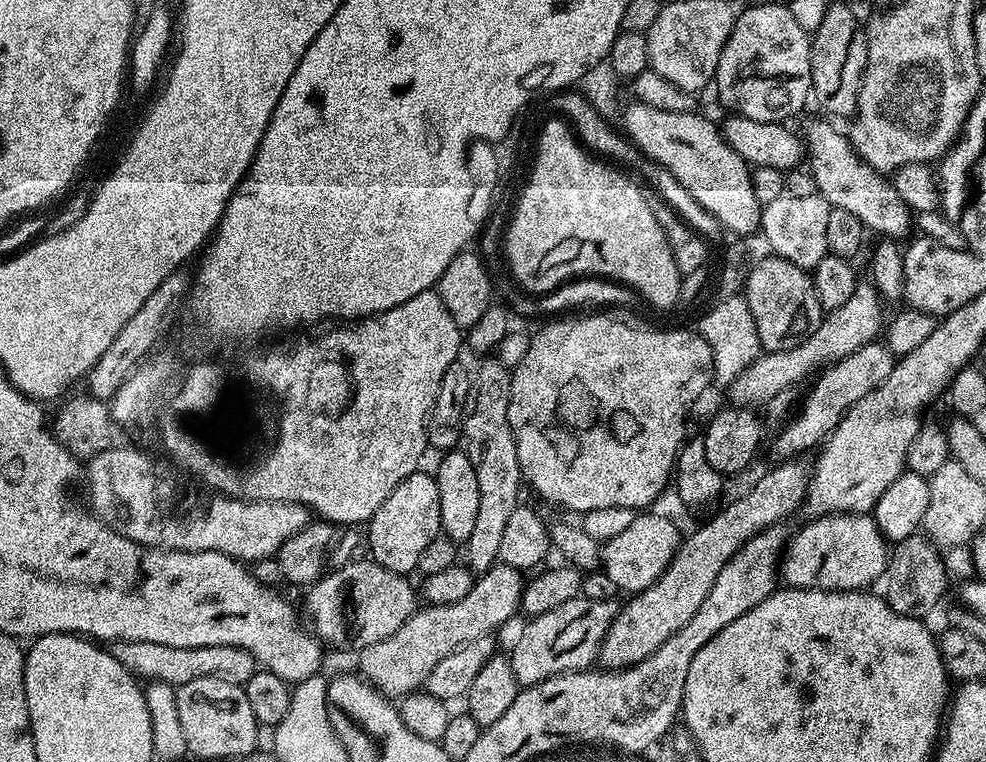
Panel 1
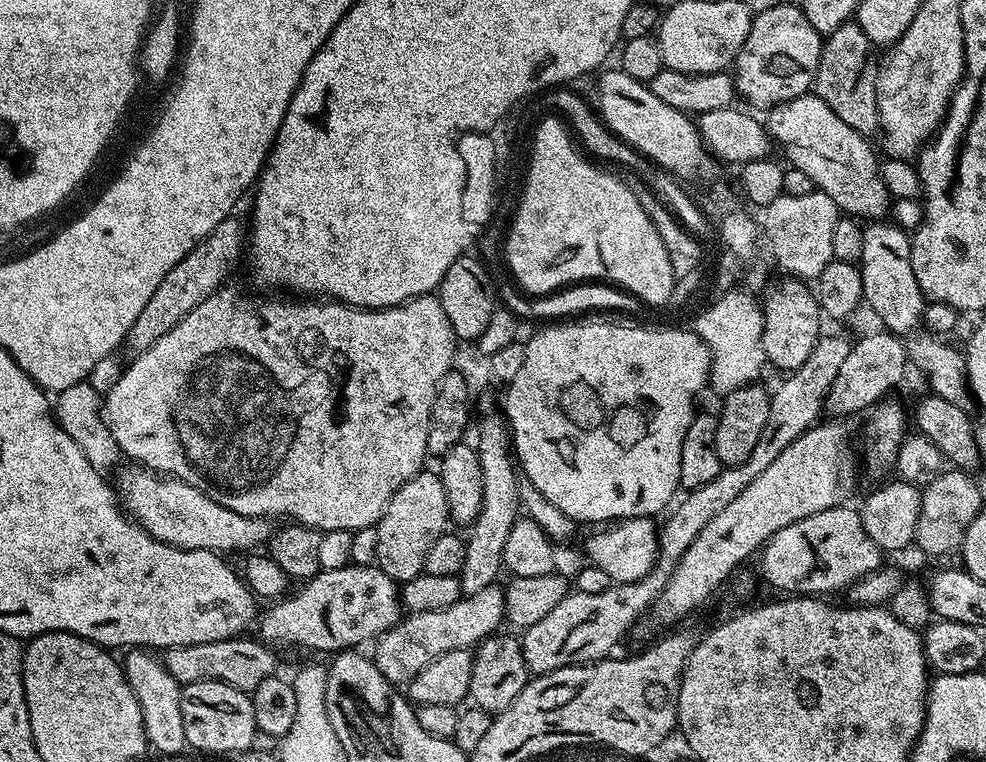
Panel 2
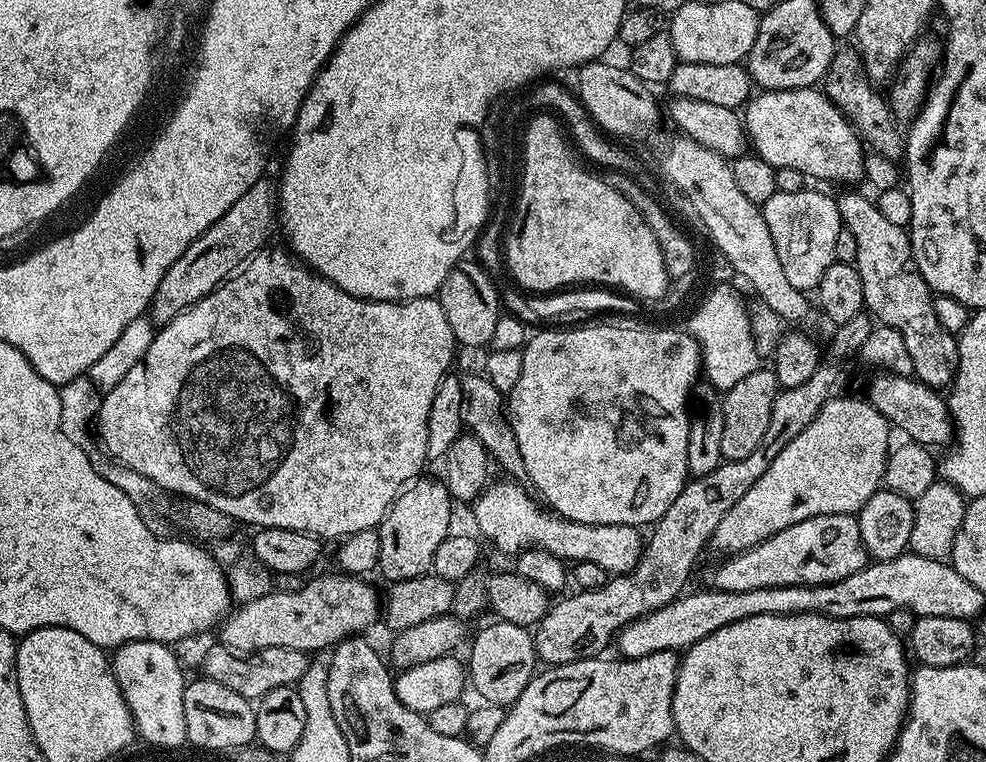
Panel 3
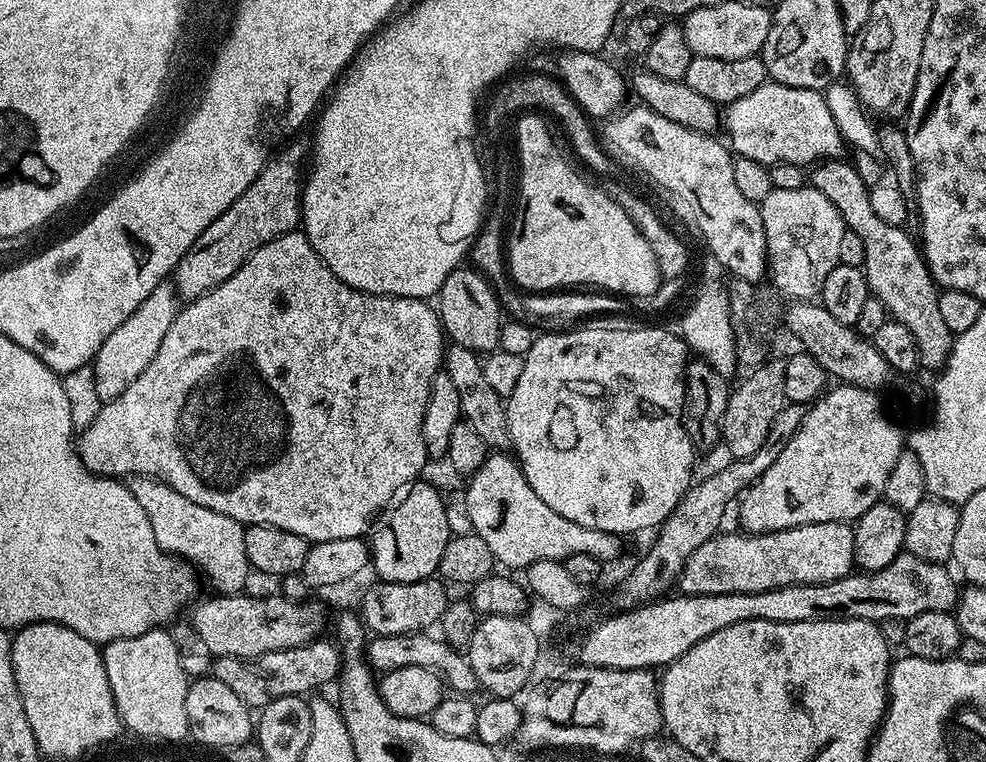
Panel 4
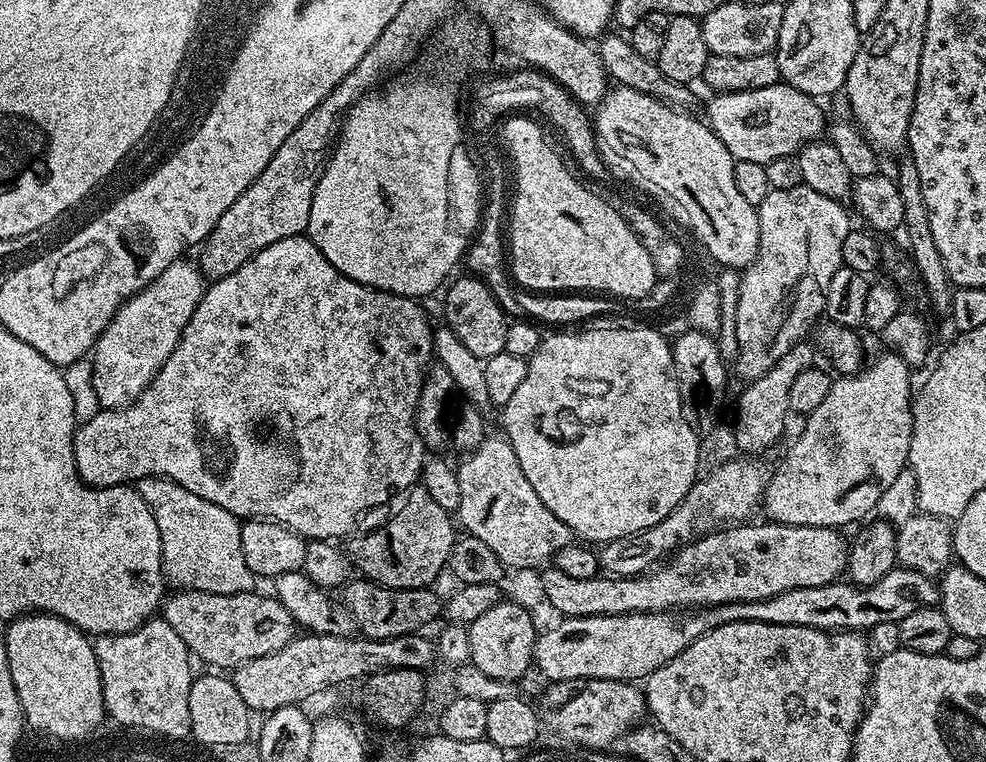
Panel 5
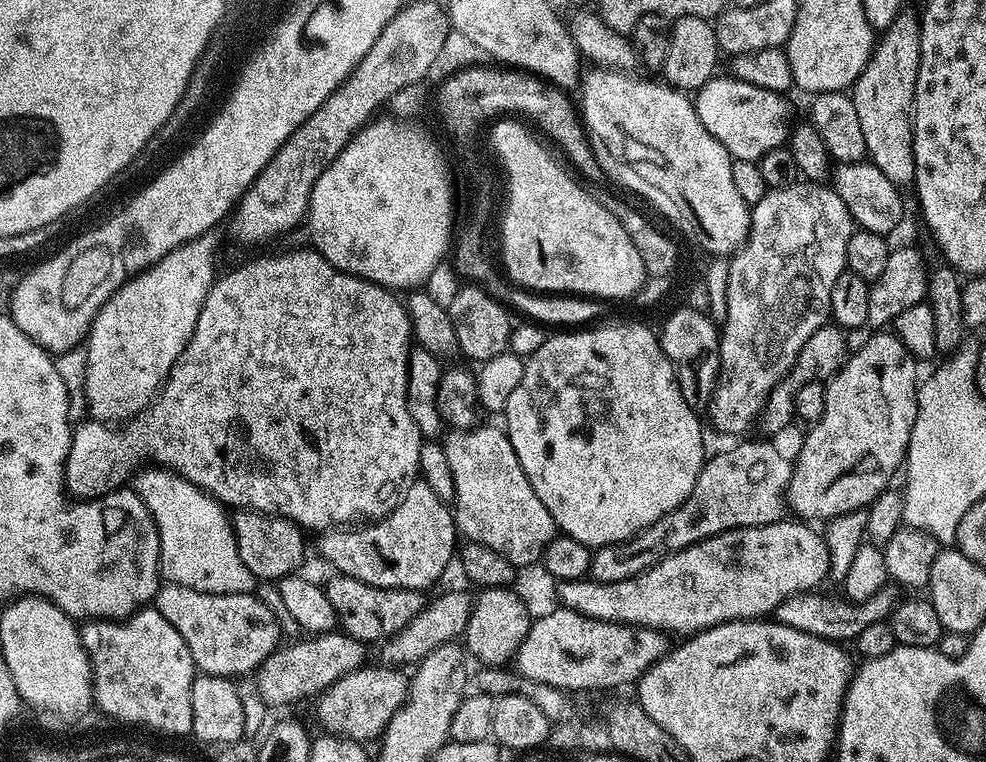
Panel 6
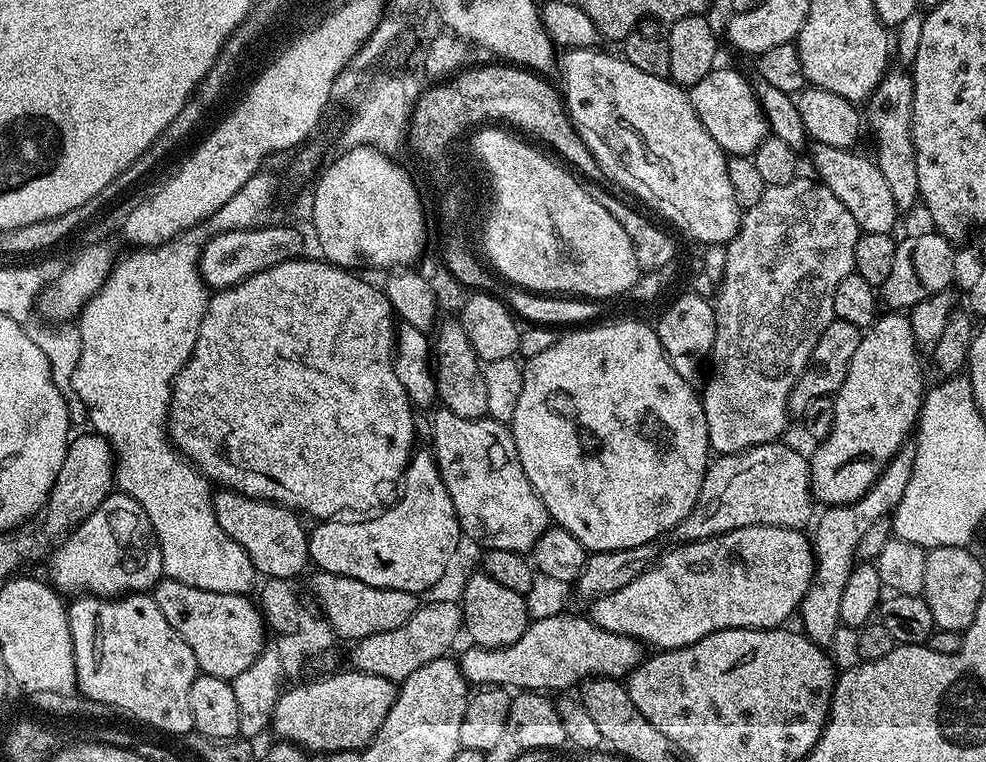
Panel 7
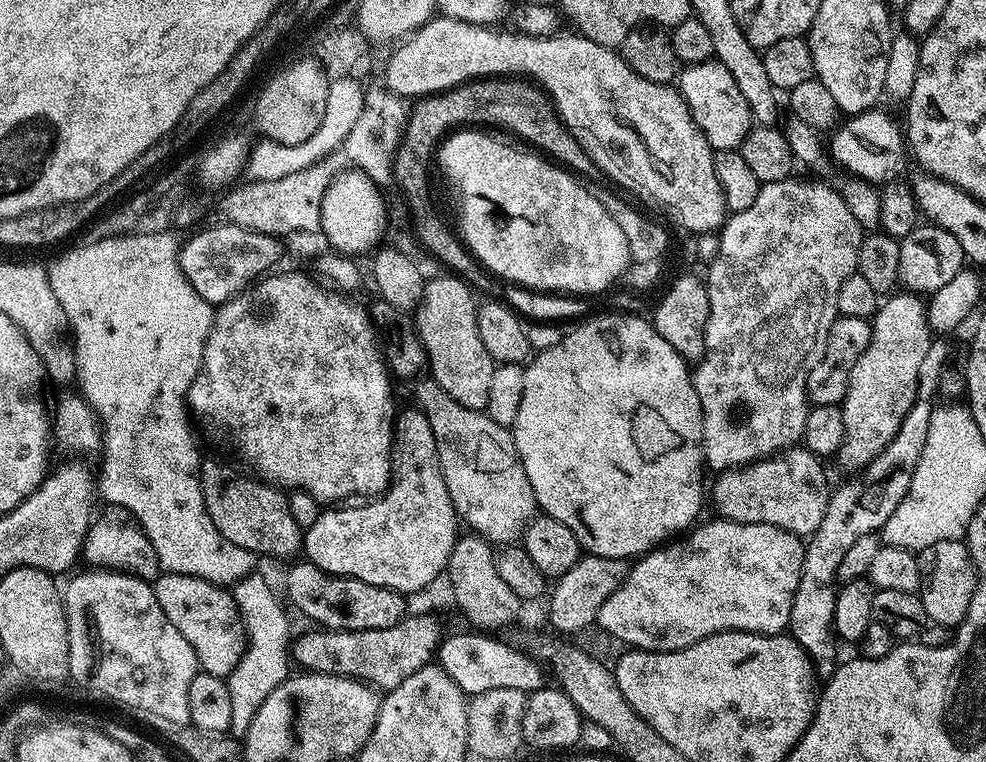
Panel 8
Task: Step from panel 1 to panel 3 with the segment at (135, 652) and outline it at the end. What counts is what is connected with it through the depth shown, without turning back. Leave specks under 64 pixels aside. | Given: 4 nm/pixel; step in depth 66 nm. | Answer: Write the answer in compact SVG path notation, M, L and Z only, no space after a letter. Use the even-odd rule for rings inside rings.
M216 642L204 656L203 679L213 680L234 694L242 694L250 702L259 702L270 690L299 685L302 674L306 674L310 663L309 657L298 650L286 650L278 646L270 646L266 650L258 650L251 654L241 654L227 648L225 644Z

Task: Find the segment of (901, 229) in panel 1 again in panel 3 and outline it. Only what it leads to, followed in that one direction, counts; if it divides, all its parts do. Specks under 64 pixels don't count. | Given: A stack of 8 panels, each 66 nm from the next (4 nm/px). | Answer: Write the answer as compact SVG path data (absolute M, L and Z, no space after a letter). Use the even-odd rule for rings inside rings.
M819 87L791 88L773 92L761 91L748 101L742 112L742 119L744 130L748 133L751 151L766 162L770 162L770 166L774 166L776 169L793 167L806 178L812 179L813 176L816 180L829 180L832 184L844 184L840 186L855 185L852 183L864 176L865 145L856 129L848 123L848 117Z

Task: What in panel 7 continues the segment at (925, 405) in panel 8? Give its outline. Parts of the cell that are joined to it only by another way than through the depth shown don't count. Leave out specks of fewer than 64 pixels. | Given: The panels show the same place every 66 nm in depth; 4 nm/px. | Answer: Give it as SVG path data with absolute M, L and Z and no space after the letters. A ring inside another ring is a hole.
M905 446L900 453L888 463L884 473L876 479L862 494L850 504L834 504L823 509L824 513L815 521L816 533L811 533L812 553L816 555L816 569L810 578L810 586L802 598L798 609L799 627L804 635L809 636L815 644L828 646L836 636L836 628L841 627L840 607L842 606L842 589L846 587L846 578L850 578L857 563L856 551L858 538L874 526L874 522L887 517L898 506L902 494L912 477L915 447Z

